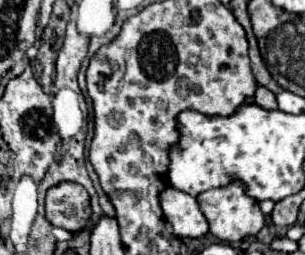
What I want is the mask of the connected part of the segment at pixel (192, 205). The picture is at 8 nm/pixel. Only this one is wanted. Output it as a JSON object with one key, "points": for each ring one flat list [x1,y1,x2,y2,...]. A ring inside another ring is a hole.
{"points":[[165,187,159,193,159,203,163,209,165,221,171,225,173,235,177,237,201,237,209,231,205,215,199,211,197,199,175,191,175,187]]}

